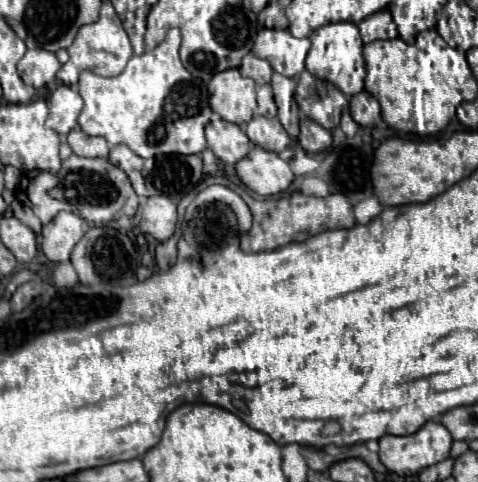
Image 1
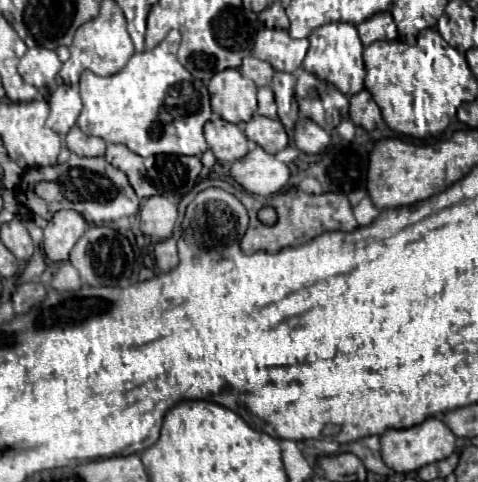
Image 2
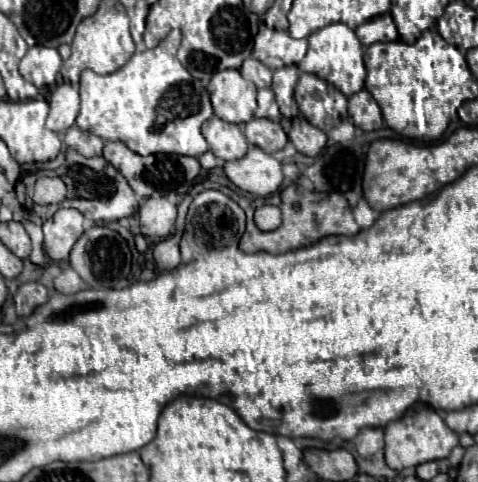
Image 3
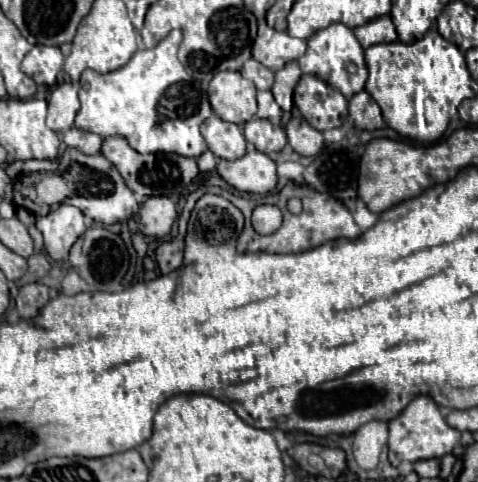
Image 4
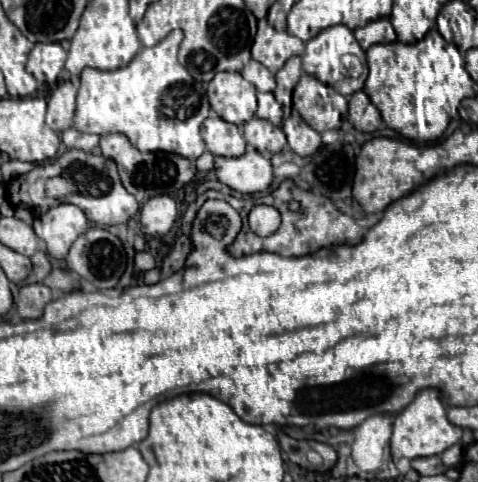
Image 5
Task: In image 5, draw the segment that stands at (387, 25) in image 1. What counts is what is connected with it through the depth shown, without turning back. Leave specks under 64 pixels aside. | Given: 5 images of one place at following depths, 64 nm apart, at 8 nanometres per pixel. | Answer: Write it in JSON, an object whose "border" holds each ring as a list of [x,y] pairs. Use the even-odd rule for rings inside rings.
{"border":[[[380,18],[374,20],[362,28],[354,30],[354,36],[358,40],[358,44],[368,50],[372,44],[384,44],[384,42],[396,42],[396,32],[390,24],[388,18]]]}

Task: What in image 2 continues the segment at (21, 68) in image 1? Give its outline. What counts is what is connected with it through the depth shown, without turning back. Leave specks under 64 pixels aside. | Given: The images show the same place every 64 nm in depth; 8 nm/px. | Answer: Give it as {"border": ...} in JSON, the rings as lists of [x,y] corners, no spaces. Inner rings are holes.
{"border":[[[30,48],[18,64],[18,72],[24,78],[24,82],[36,88],[42,88],[48,82],[52,82],[60,68],[62,68],[60,58],[56,56],[54,50],[48,48]]]}

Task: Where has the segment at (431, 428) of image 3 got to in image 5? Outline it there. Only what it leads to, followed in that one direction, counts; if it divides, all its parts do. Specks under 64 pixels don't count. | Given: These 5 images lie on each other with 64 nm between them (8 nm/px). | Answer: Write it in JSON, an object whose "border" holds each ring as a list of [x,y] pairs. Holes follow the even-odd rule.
{"border":[[[426,388],[422,392],[418,392],[418,396],[412,400],[412,404],[408,404],[408,408],[404,408],[396,420],[394,420],[394,432],[392,432],[392,458],[420,458],[420,456],[438,456],[442,454],[446,448],[458,444],[462,438],[462,428],[452,424],[446,418],[446,408],[442,404],[440,398],[440,390],[436,388]]]}

